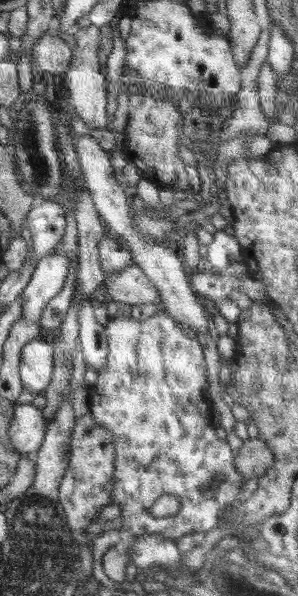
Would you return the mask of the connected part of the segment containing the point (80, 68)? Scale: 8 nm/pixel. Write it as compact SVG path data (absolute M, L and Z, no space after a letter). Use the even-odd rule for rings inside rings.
M74 25L69 29L69 35L74 37L76 45L72 49L72 62L66 74L65 86L67 93L70 94L69 101L72 109L79 115L87 126L94 129L105 129L109 120L106 116L107 84L100 67L98 51L100 51L100 29L94 25L80 29Z

